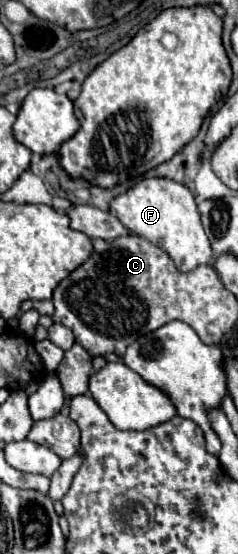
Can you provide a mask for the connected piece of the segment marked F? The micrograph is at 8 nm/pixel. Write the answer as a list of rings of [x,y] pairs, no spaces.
[[[160,176],[142,178],[132,188],[118,194],[110,202],[110,210],[132,234],[164,248],[180,272],[190,272],[198,264],[208,264],[212,258],[212,248],[200,222],[196,198],[182,182]]]

